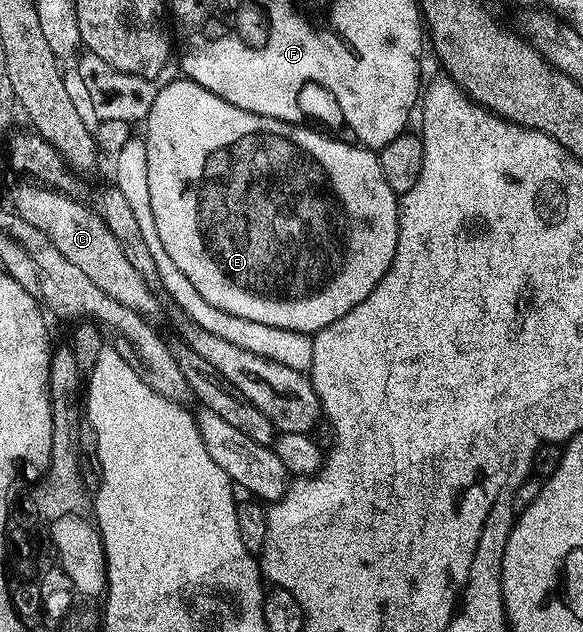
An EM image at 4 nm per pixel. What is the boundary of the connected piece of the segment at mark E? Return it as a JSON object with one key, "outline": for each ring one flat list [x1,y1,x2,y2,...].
{"outline":[[188,78,161,84,151,106,149,116,143,121,143,139,147,146,147,187,151,190,151,214,155,214,155,227,163,241,163,250,171,262,187,277,187,282,219,310,239,318,251,318,251,322,263,322,266,326,279,326,283,330,315,334,331,322,343,318,389,272,397,249,398,193,387,186,378,157,370,149,357,144,332,140,324,132,313,132,296,124,288,124,275,118,251,114,199,86]]}

